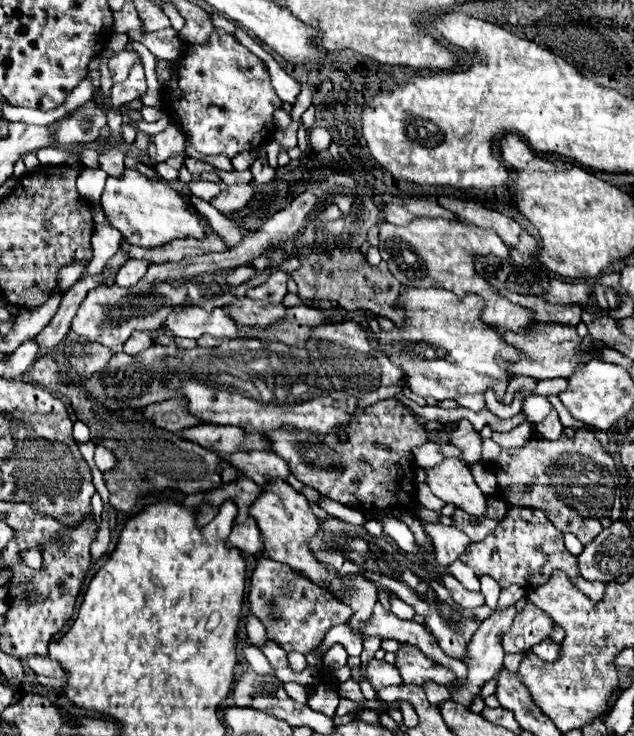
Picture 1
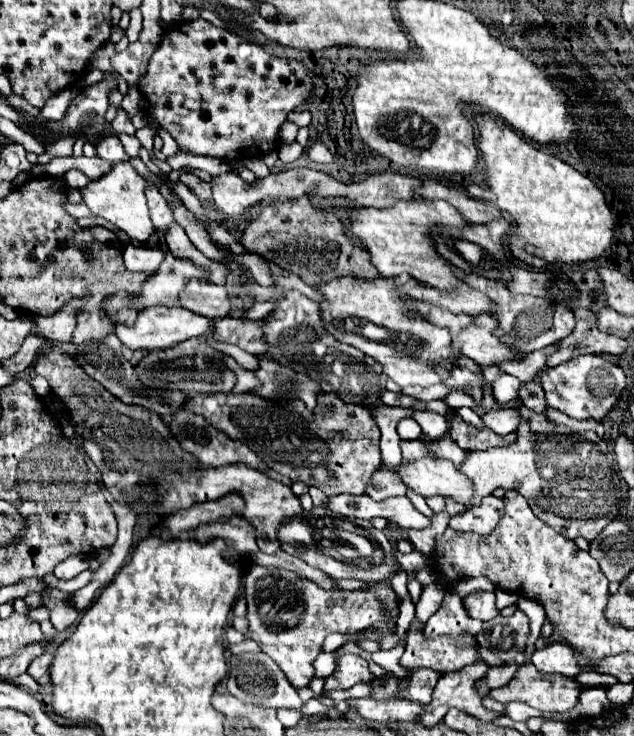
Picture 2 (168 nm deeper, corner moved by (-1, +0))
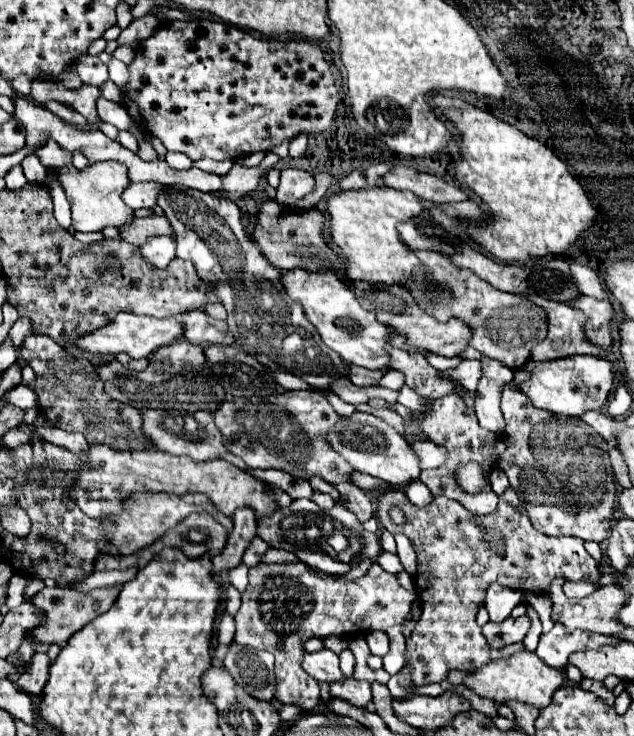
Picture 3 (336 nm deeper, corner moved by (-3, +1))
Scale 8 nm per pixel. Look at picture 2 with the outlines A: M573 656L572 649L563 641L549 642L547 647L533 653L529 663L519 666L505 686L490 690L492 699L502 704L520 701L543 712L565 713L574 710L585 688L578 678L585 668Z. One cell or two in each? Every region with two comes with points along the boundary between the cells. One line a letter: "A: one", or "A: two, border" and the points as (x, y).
A: two, border (529, 662), (544, 674), (559, 673), (577, 677)

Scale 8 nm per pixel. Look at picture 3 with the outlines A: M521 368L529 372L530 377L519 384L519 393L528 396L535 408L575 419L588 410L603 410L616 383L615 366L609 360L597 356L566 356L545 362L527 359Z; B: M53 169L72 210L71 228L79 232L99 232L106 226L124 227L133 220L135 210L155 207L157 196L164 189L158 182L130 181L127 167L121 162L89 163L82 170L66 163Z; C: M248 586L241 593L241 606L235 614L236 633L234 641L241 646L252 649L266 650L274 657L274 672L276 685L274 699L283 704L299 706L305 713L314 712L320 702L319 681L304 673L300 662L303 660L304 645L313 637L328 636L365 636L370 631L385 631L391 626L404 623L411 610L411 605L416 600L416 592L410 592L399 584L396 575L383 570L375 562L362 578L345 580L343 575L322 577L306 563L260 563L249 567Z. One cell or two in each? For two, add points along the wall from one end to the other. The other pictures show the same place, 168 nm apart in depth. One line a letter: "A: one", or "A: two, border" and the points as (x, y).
A: one
B: two, border (130, 181), (124, 188), (121, 198), (134, 210)
C: one

